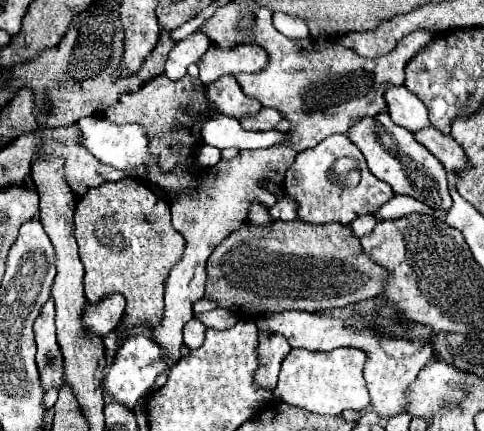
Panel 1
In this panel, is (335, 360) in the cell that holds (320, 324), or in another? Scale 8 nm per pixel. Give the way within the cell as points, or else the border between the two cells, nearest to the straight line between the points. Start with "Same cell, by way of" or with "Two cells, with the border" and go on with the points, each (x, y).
Two cells, with the border (293, 348), (321, 352), (330, 352), (341, 346), (360, 348), (367, 355), (367, 361), (363, 370), (367, 385)

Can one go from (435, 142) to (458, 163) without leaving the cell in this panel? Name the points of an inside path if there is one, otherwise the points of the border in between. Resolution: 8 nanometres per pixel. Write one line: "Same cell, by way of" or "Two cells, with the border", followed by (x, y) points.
Same cell, by way of (445, 155)

